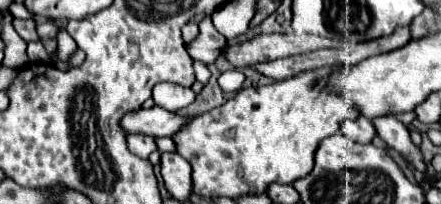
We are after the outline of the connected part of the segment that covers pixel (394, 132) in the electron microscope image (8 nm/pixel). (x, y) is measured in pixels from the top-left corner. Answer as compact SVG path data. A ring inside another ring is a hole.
M387 114L387 116L375 118L375 120L373 120L373 126L375 126L377 136L379 136L389 148L403 152L403 154L409 158L409 162L411 162L417 170L425 172L425 162L423 162L423 158L421 158L421 150L411 142L409 130L407 130L407 126L405 126L403 122L399 122L395 116Z

